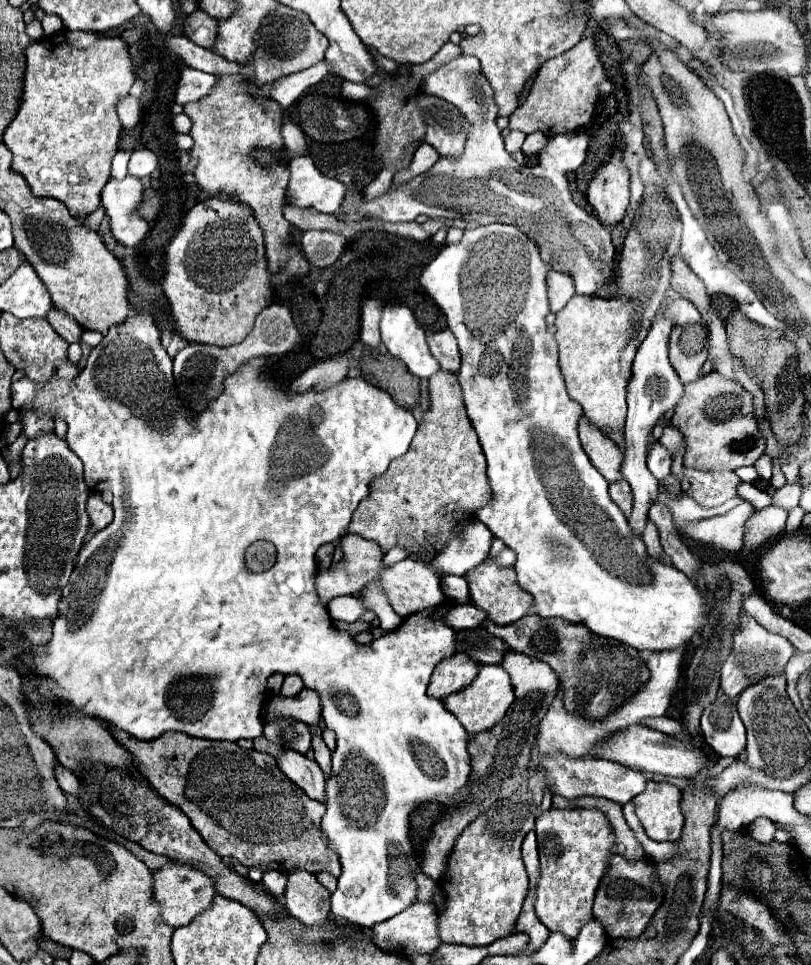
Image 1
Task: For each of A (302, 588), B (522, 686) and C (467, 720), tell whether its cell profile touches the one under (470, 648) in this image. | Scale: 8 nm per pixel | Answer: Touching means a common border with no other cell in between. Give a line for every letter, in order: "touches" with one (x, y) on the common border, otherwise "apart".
A: touches (455, 642)
B: touches (503, 656)
C: touches (490, 663)

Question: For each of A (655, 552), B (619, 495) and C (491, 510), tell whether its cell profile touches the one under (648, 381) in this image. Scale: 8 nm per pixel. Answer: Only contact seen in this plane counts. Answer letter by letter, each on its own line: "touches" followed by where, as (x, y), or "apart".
A: touches (644, 528)
B: touches (631, 494)
C: touches (630, 529)

